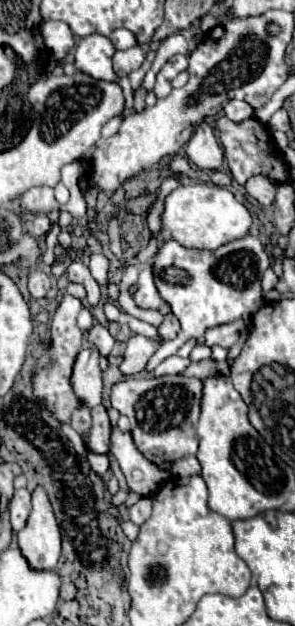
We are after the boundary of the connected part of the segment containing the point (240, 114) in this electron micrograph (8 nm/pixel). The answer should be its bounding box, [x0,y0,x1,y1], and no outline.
[224,99,254,121]

